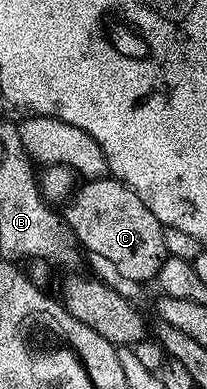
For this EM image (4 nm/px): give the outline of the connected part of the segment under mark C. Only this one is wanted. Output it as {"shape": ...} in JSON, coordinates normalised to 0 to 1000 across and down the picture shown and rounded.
{"shape":[[[541,452],[411,463],[353,488],[324,527],[333,532],[304,548],[309,578],[343,594],[348,609],[357,602],[411,630],[415,645],[517,658],[517,668],[575,689],[609,728],[734,728],[754,717],[807,661],[787,627],[797,584],[739,553],[729,535],[652,504],[643,486]]]}

